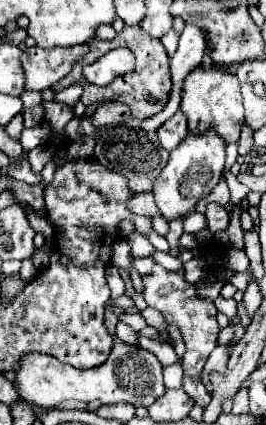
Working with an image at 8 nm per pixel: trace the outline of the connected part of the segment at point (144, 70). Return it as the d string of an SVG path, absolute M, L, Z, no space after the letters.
M125 25L123 35L115 35L115 39L111 39L111 41L103 41L99 37L93 37L87 43L89 43L89 55L83 55L77 61L79 65L89 65L89 63L97 61L101 55L105 55L111 49L127 47L135 55L135 67L133 67L133 71L113 79L113 87L111 85L97 87L97 85L87 83L85 77L81 77L77 83L83 85L83 95L79 99L83 105L87 105L87 107L91 103L101 105L101 103L105 103L105 101L109 101L113 97L113 101L125 103L131 109L131 117L137 117L137 119L153 117L153 115L157 115L157 111L161 111L161 107L165 107L165 103L169 101L169 91L171 91L171 75L169 75L169 57L167 57L167 51L165 51L165 47L163 47L163 43L159 39L153 39L153 37L145 35L145 31L141 31L139 25L137 27Z

